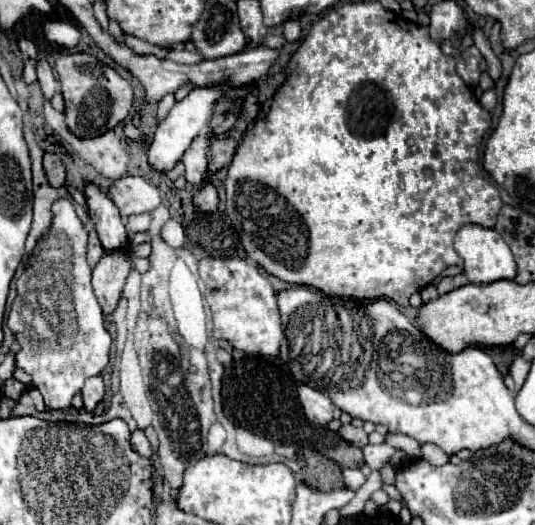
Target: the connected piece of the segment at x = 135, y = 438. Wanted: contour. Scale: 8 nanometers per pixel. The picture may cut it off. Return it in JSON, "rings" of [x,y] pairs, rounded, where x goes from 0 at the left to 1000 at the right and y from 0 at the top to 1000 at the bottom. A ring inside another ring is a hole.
{"rings":[[[265,819],[247,823],[243,842],[247,842],[247,853],[250,853],[262,869],[269,869],[269,872],[277,872],[277,876],[288,869],[288,853],[280,850],[280,842],[277,842],[277,834],[269,830],[269,823],[265,823]]]}

